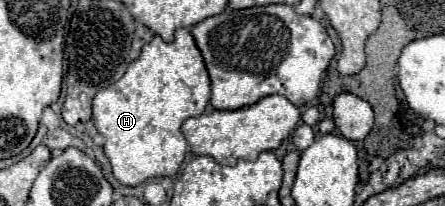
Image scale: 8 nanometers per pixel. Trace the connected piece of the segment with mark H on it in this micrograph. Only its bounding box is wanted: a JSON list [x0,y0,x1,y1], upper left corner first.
[93,28,209,186]

